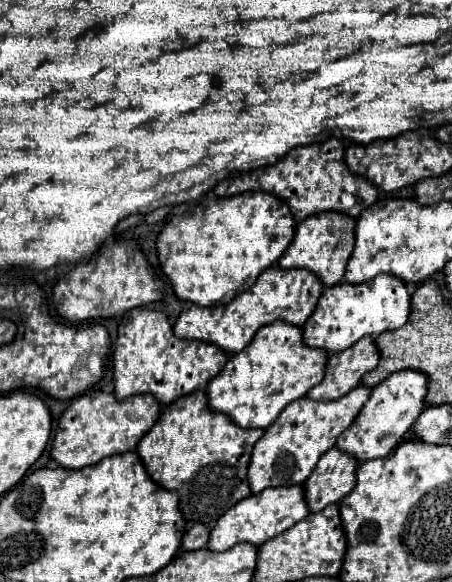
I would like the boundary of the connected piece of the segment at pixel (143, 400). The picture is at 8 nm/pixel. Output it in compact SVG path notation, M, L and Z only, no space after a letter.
M87 392L75 398L63 412L55 432L51 456L63 468L79 470L97 464L107 456L135 450L143 434L147 434L147 430L151 430L151 426L159 420L159 414L161 404L155 400L153 394L139 394L125 400L117 400L113 392Z

